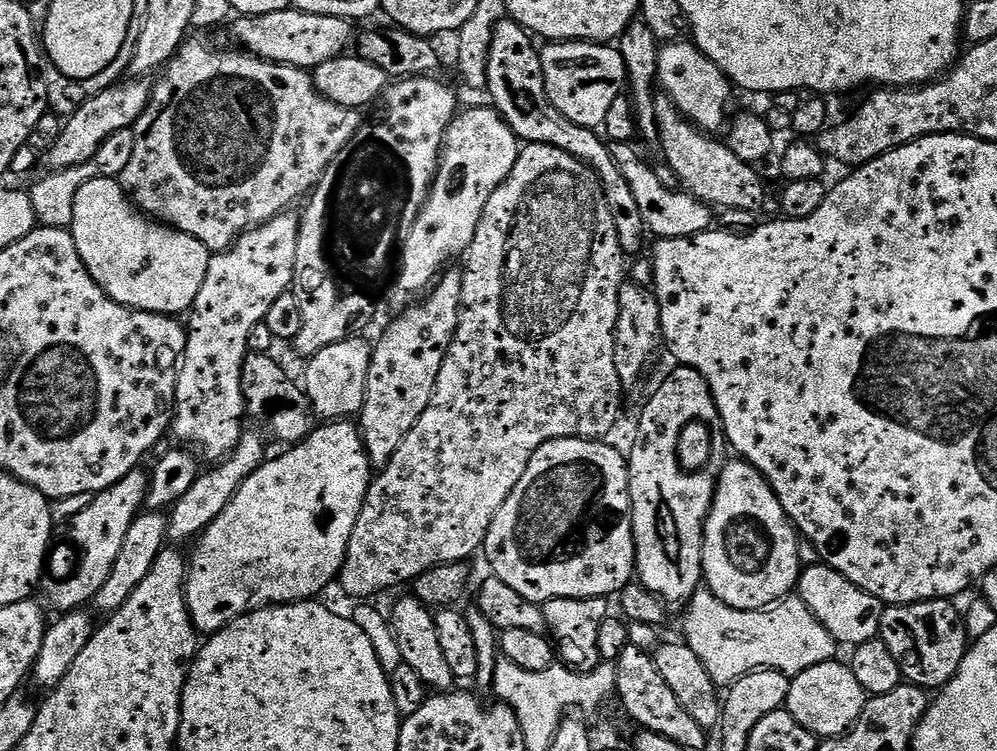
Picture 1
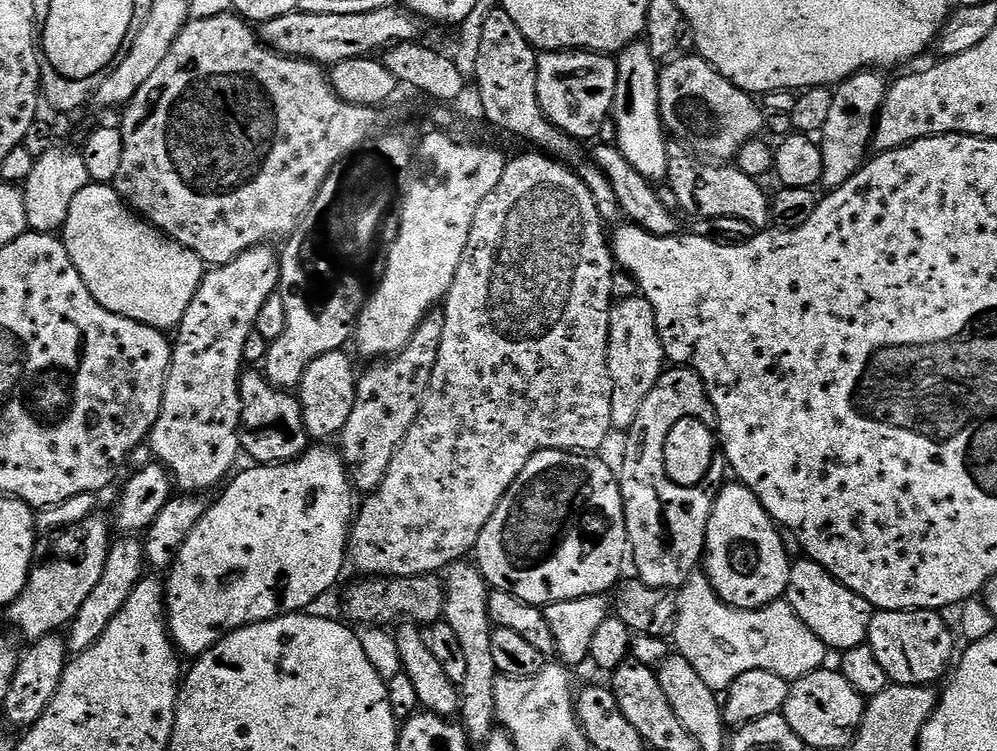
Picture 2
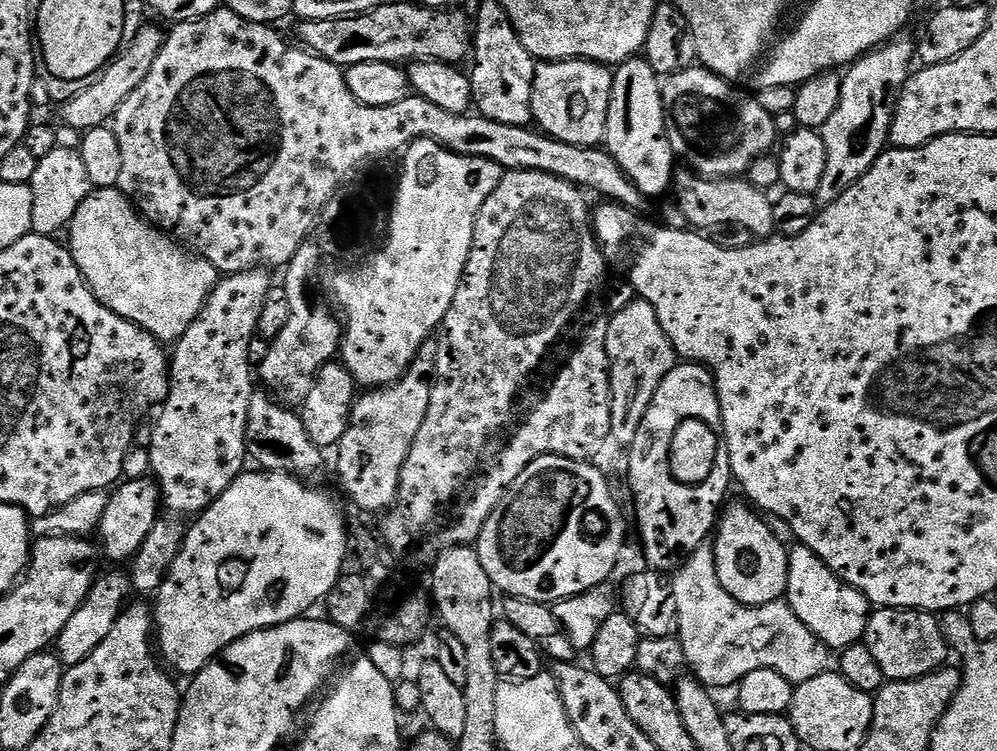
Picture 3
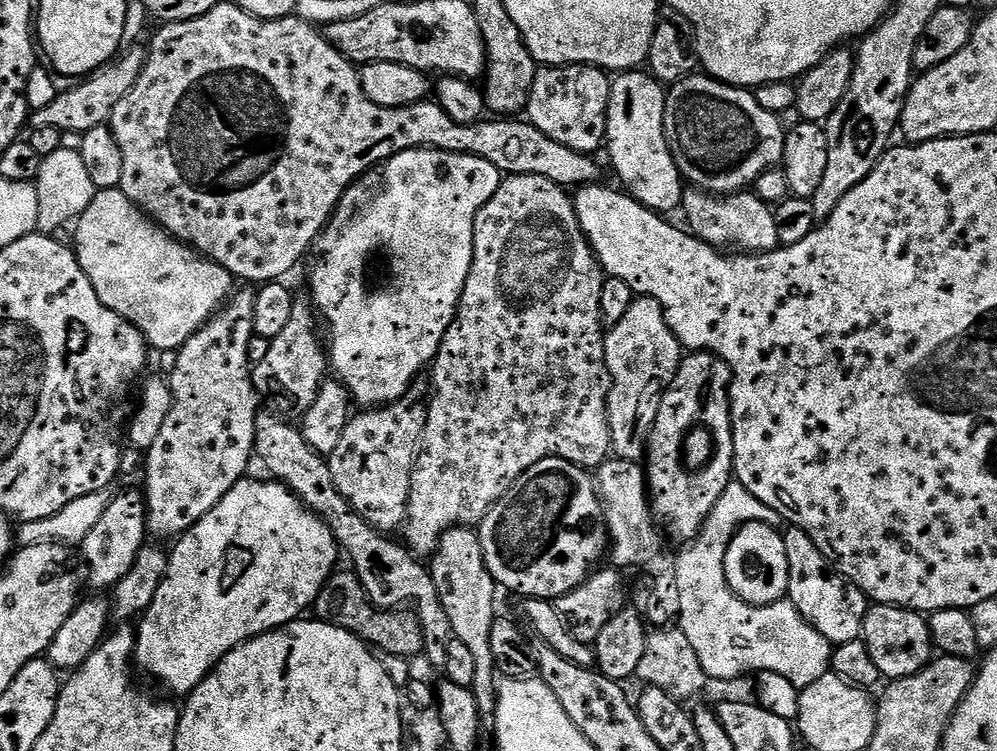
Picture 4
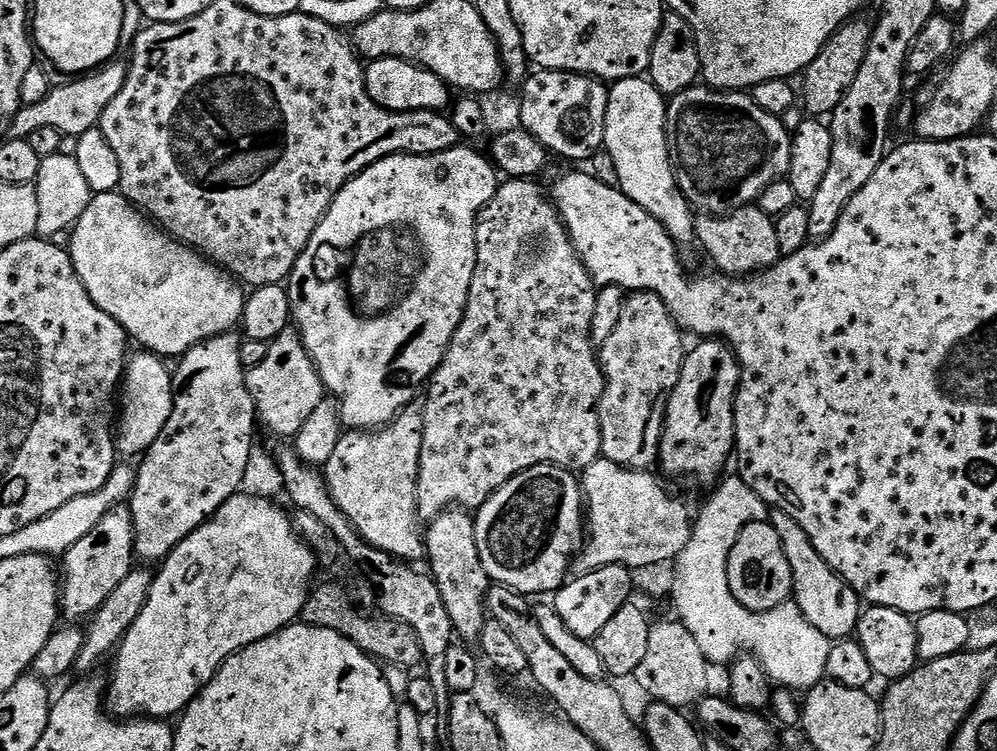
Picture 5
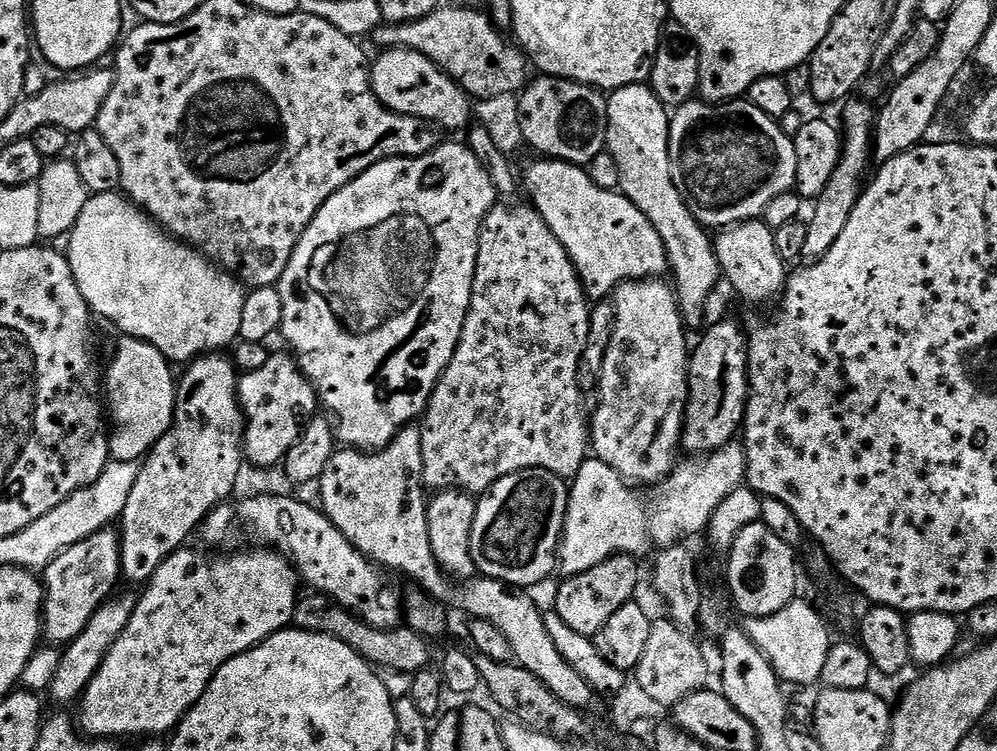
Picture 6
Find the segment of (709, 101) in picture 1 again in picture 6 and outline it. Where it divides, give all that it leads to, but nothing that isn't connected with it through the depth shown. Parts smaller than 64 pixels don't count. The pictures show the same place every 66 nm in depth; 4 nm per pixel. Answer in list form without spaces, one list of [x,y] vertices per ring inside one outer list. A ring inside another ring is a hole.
[[[693,98],[675,109],[670,117],[669,150],[674,186],[682,194],[696,221],[705,229],[723,230],[731,224],[763,217],[766,206],[770,206],[778,194],[795,189],[798,154],[794,150],[793,137],[787,136],[777,121],[762,114],[762,110],[747,99],[709,104],[706,100]]]

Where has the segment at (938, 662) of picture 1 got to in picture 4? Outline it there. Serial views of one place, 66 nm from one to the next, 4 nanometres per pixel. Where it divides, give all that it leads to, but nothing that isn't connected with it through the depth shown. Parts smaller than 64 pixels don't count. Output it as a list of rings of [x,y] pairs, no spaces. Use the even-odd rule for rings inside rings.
[[[873,603],[864,619],[862,639],[866,650],[870,650],[870,658],[874,658],[874,666],[878,666],[881,677],[889,681],[906,678],[925,668],[934,659],[929,621],[921,613],[911,612],[908,608]]]

